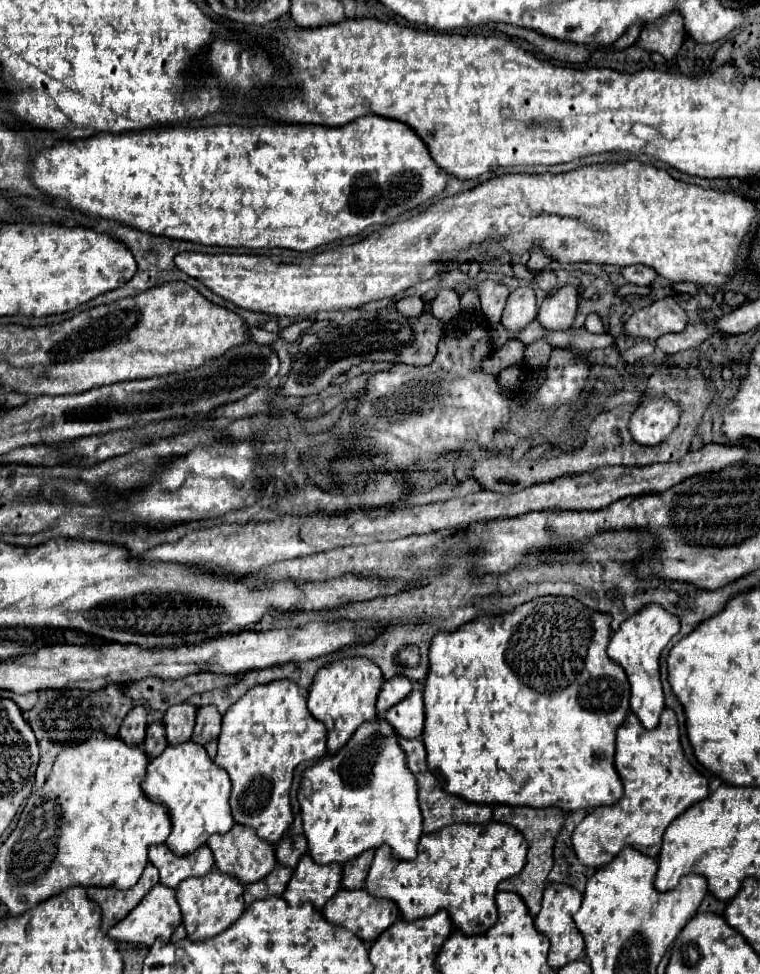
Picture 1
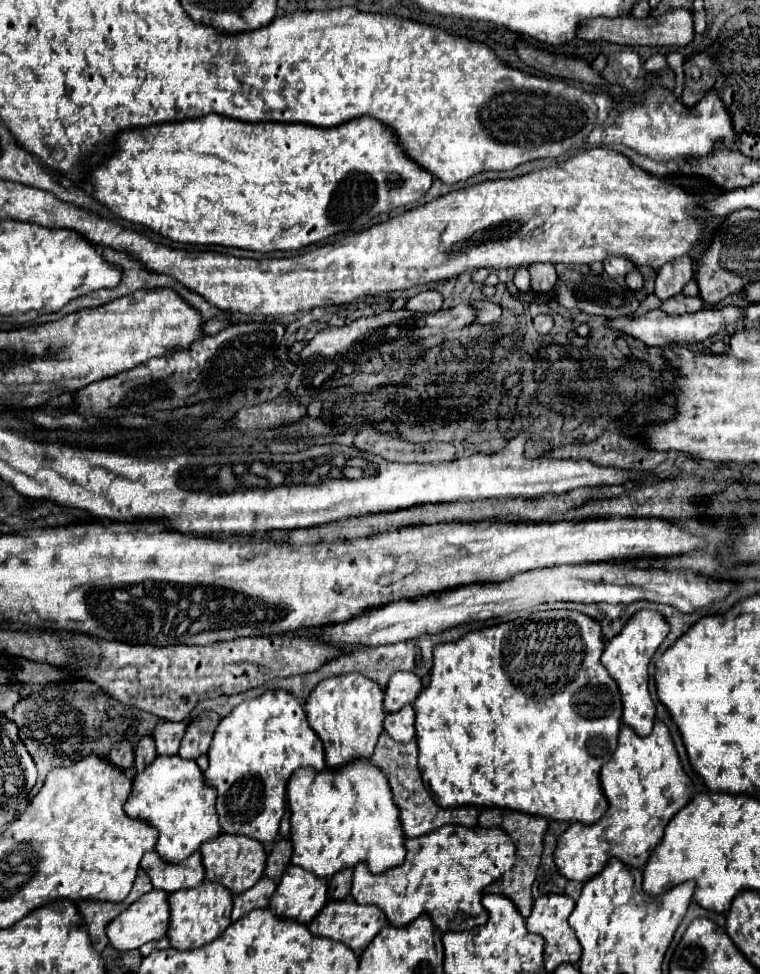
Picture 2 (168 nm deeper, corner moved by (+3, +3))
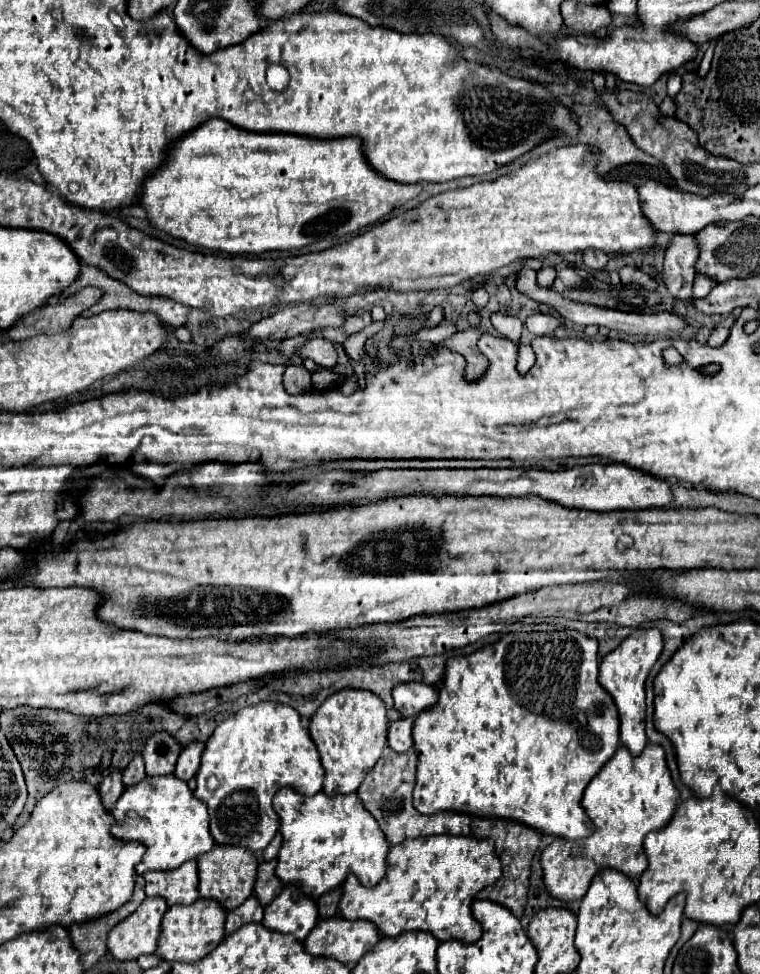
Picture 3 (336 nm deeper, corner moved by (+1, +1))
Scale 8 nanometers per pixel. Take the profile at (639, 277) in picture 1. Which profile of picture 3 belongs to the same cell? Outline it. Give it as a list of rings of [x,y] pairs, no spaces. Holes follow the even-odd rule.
[[[583,250],[581,256],[583,256],[583,262],[593,270],[601,270],[609,260],[609,256],[605,252],[599,252],[599,250]]]

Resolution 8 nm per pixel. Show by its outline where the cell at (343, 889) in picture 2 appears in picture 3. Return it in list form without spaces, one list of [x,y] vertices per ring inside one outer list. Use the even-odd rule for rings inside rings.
[[[335,888],[327,894],[323,894],[321,898],[315,900],[317,910],[319,910],[319,918],[333,918],[337,916],[337,908],[339,908],[339,898],[341,898],[341,888]]]

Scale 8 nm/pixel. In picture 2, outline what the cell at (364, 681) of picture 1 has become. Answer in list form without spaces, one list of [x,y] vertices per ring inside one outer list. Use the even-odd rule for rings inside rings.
[[[341,674],[321,680],[309,698],[305,700],[305,712],[309,726],[317,732],[325,746],[325,762],[327,768],[343,766],[351,762],[353,756],[369,758],[377,744],[379,734],[383,732],[383,688],[369,680],[363,674]]]

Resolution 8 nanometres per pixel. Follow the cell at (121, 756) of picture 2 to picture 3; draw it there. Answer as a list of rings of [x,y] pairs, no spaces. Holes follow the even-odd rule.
[[[111,774],[107,776],[101,786],[99,786],[99,796],[101,802],[105,806],[105,810],[111,810],[115,806],[115,802],[119,800],[119,796],[123,794],[123,782],[121,782],[121,774]]]

